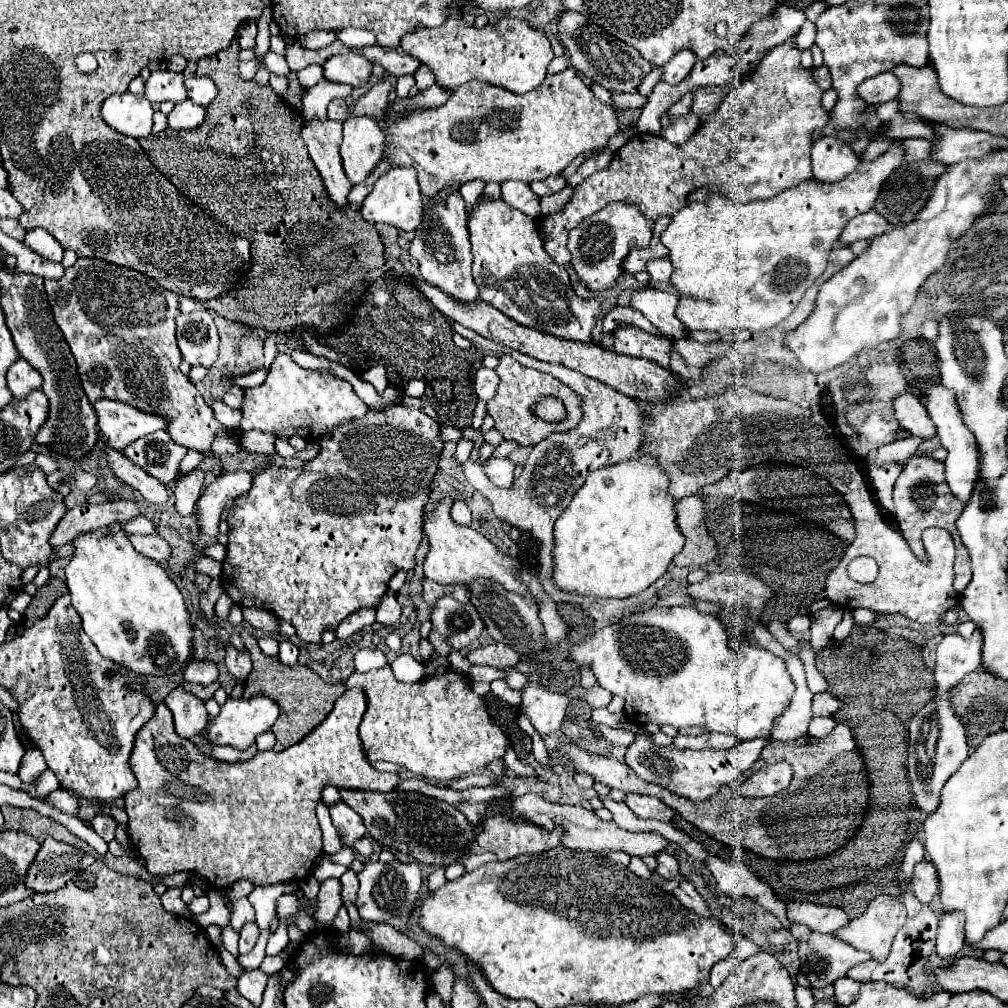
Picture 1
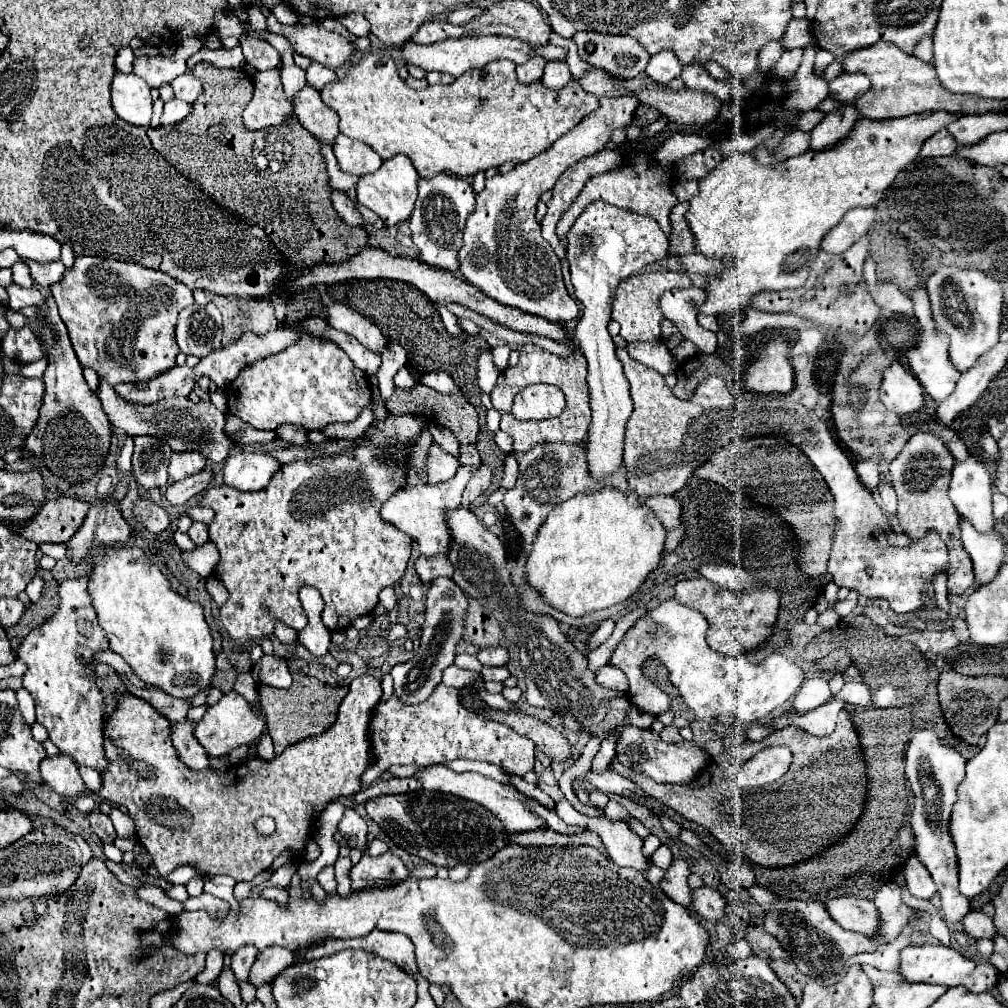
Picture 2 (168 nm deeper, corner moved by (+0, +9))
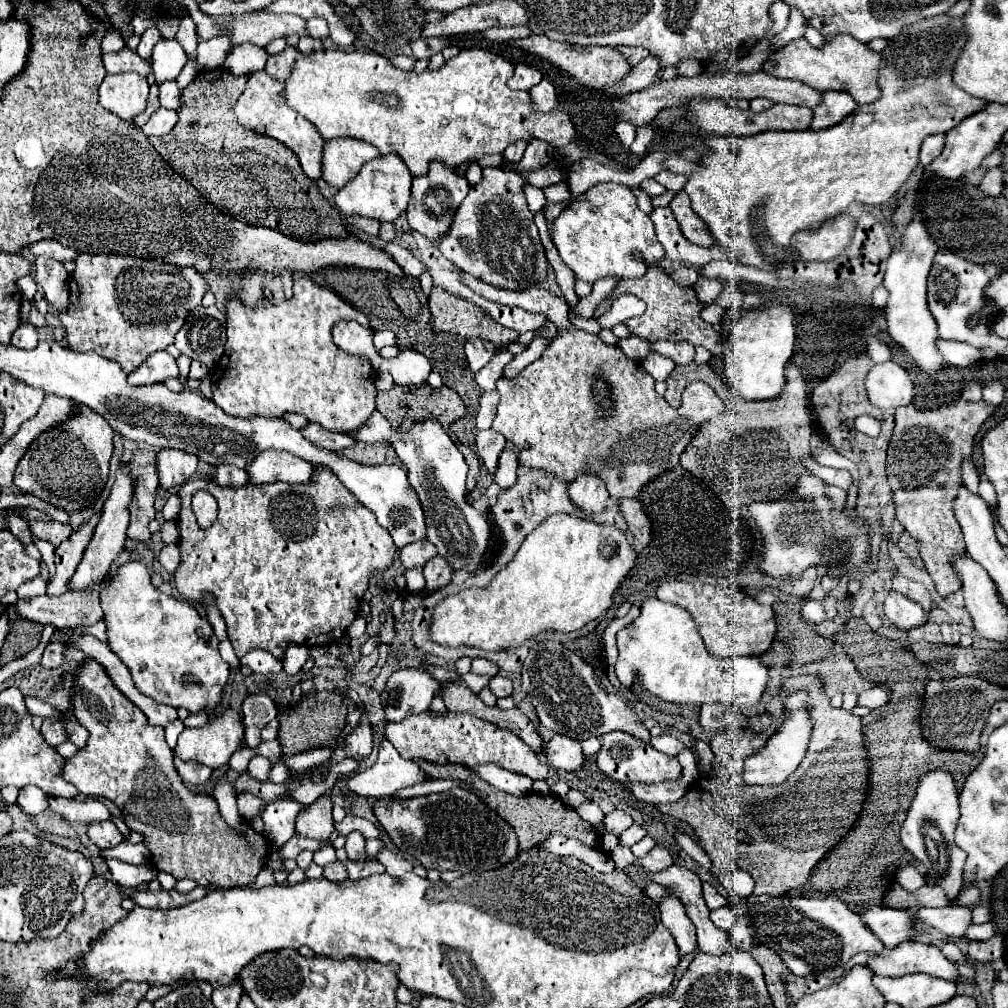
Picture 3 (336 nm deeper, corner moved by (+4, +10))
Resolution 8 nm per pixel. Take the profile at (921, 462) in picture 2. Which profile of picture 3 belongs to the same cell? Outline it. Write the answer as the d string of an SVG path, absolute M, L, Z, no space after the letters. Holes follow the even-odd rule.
M957 400L935 410L905 406L895 412L895 432L887 450L887 480L893 490L895 516L919 540L921 560L941 596L949 596L961 588L953 560L967 554L967 550L951 504L957 494L957 482L961 482L959 462L963 456L971 456L975 434L989 414L993 414L989 404L967 400ZM941 422L955 422L955 428L939 428Z

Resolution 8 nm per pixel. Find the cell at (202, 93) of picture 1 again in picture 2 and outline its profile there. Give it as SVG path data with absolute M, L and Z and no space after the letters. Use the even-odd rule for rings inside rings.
M189 71L183 73L181 77L173 79L171 87L175 91L175 97L181 99L181 101L185 101L185 103L195 103L195 99L201 93L201 81L197 77L193 77Z

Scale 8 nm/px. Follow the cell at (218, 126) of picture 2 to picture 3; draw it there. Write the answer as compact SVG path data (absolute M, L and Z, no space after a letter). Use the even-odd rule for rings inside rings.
M225 68L199 72L183 90L183 104L177 112L179 122L169 134L153 138L153 148L177 174L193 182L213 206L237 220L257 222L257 226L267 226L303 242L347 238L349 230L339 210L335 206L331 208L331 202L319 192L317 182L301 170L293 150L287 150L285 144L269 136L253 134L235 122L233 104L243 94L245 82L245 76L233 76ZM277 208L283 208L283 224ZM259 210L263 210L263 214L259 214Z

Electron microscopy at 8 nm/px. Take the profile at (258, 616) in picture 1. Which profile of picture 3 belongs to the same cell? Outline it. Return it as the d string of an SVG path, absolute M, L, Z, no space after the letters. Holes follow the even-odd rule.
M289 644L283 654L283 670L287 674L297 674L309 660L309 648L301 644Z

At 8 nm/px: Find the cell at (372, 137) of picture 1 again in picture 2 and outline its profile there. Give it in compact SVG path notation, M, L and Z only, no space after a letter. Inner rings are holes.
M341 133L335 139L333 151L339 161L341 171L357 175L357 177L377 171L383 163L383 159L369 145L365 145L361 141L353 141Z

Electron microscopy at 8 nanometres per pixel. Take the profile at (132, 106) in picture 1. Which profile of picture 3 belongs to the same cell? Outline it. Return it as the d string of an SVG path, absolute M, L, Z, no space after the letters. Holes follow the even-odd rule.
M133 72L107 74L99 86L99 102L123 120L133 120L145 110L149 84Z

